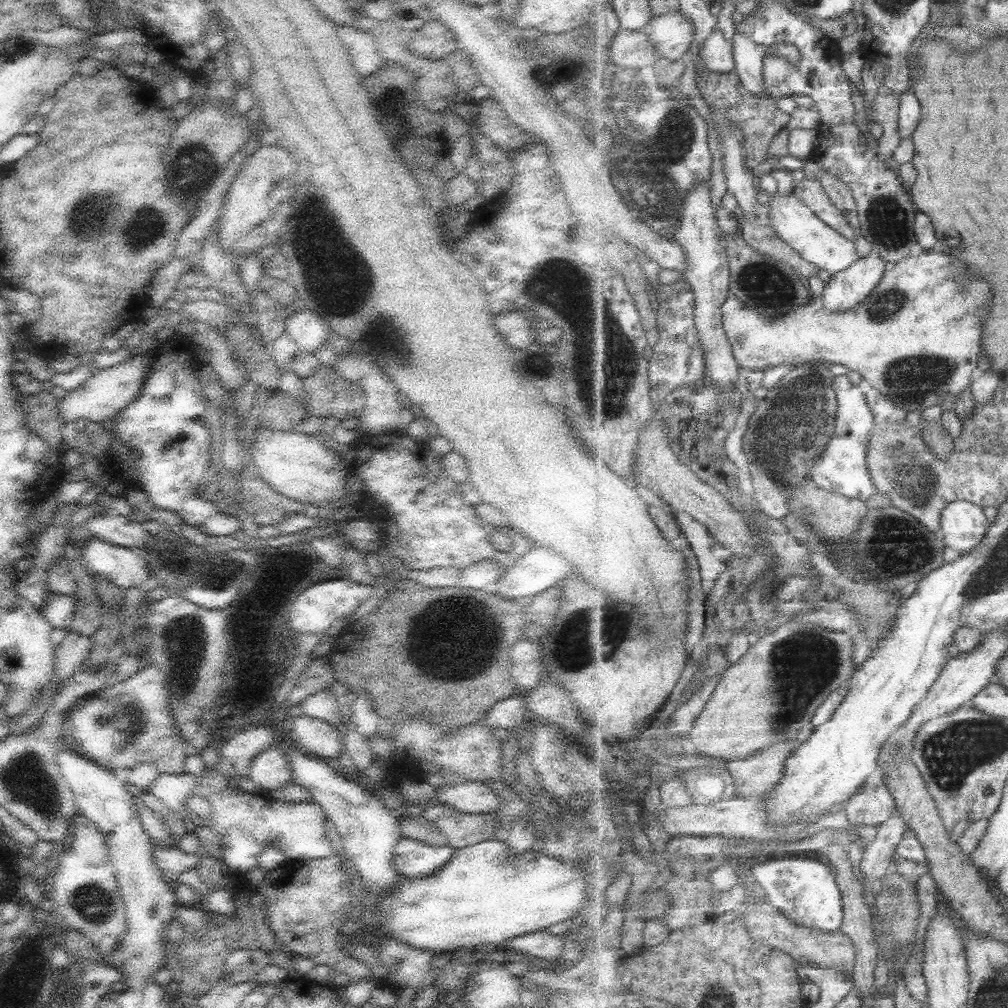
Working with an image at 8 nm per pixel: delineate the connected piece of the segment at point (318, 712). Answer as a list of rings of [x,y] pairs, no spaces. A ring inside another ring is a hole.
[[[334,685],[327,690],[320,690],[316,694],[312,694],[300,704],[302,713],[311,718],[326,720],[335,726],[340,725],[342,714],[340,714],[340,706],[337,700],[340,691],[341,689]]]

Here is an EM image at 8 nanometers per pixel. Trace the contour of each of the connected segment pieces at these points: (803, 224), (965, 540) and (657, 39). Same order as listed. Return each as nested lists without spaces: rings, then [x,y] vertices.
[[[776,192],[776,194],[764,196],[764,201],[771,208],[773,228],[779,238],[794,247],[811,264],[828,271],[831,276],[849,270],[858,260],[862,259],[854,241],[832,229],[814,213],[812,208],[801,202],[794,193],[778,196]]]
[[[956,501],[944,509],[942,532],[949,554],[949,562],[980,548],[992,523],[984,514],[984,507],[970,501]]]
[[[683,12],[653,16],[645,31],[658,47],[660,60],[678,61],[696,42],[696,27]]]

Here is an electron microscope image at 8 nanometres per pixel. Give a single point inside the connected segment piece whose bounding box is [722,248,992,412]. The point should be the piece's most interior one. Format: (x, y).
(918, 337)

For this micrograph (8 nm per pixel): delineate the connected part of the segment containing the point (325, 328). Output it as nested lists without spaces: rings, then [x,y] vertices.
[[[291,310],[285,324],[289,338],[299,347],[299,351],[315,353],[330,338],[333,330],[316,312]]]

